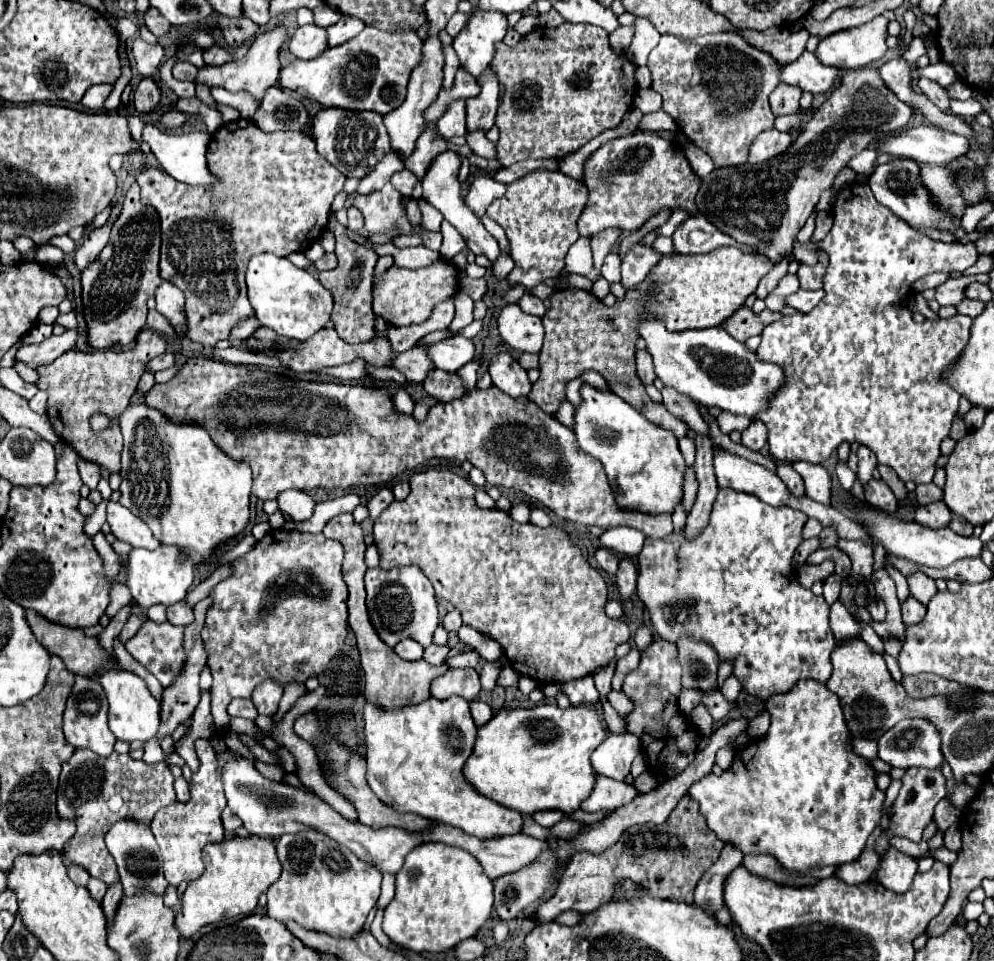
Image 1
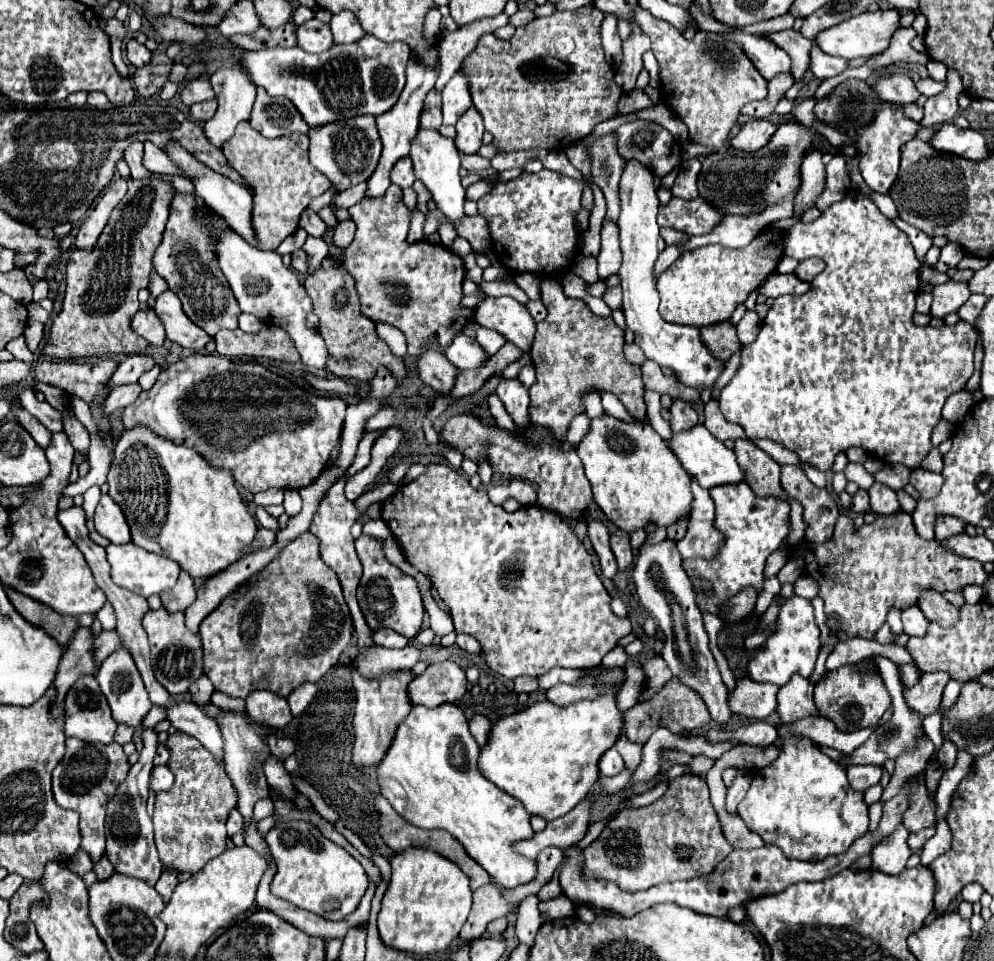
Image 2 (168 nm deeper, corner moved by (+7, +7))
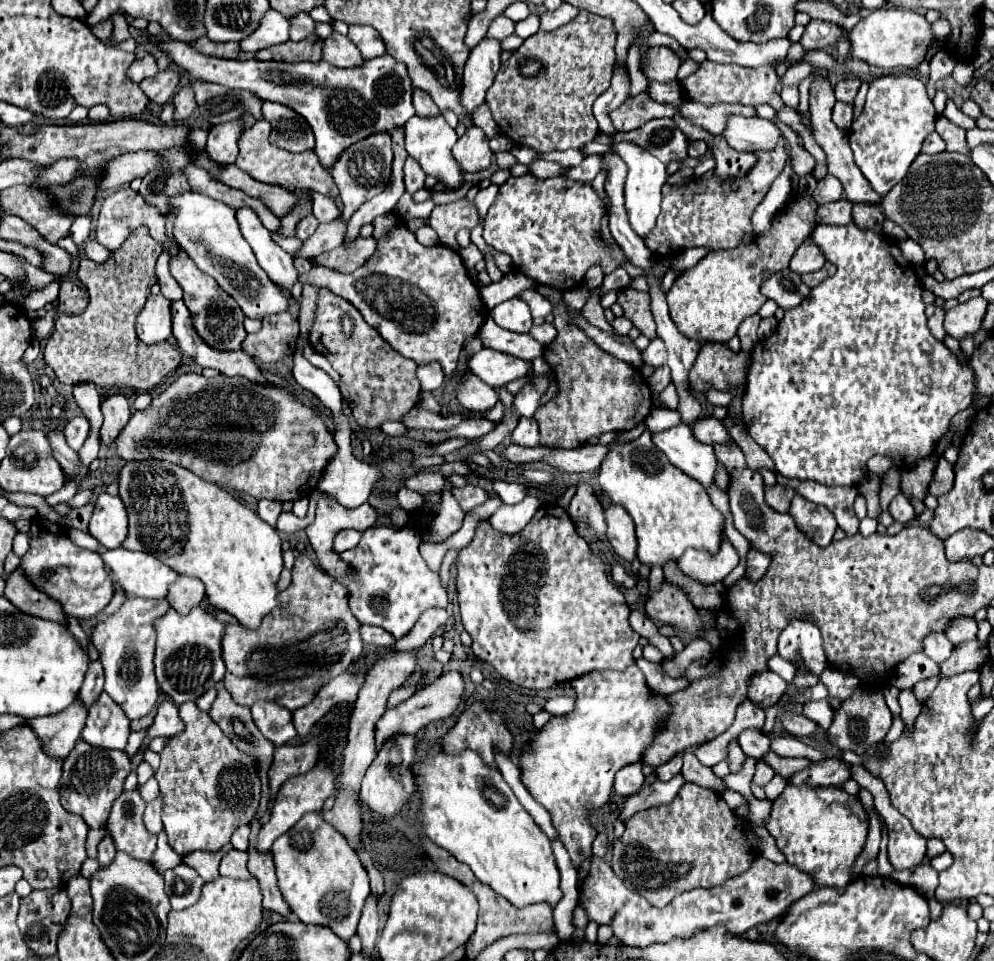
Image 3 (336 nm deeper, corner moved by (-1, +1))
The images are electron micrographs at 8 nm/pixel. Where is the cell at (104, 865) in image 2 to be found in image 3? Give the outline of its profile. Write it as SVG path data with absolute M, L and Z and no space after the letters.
M105 833L103 841L99 843L99 857L97 857L99 867L109 867L113 863L113 859L115 859L115 853L117 853L117 849L113 845L113 839L109 837L109 833Z

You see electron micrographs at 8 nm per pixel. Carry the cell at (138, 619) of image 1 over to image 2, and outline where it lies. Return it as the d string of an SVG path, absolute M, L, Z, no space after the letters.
M101 631L101 635L93 643L93 659L97 661L97 667L103 663L107 655L111 655L121 645L121 639L117 631Z

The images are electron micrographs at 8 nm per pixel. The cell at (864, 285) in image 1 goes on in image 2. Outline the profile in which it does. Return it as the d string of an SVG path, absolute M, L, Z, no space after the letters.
M849 191L839 203L831 205L821 213L821 217L813 223L803 223L799 221L797 225L791 227L791 237L789 231L785 233L785 255L791 255L793 259L807 259L807 257L821 257L825 261L825 271L819 273L813 281L811 287L805 295L787 295L787 297L777 297L769 309L769 315L763 321L763 327L757 335L757 339L751 345L745 345L741 349L741 365L731 379L731 383L723 389L719 405L727 421L737 423L745 429L749 439L771 439L775 443L785 445L787 449L795 451L803 463L809 463L817 471L829 471L833 467L833 461L839 453L847 451L849 447L863 447L867 449L873 457L881 459L883 463L903 463L909 469L915 469L921 465L921 461L927 457L931 451L931 431L941 419L941 409L947 401L949 395L965 389L969 377L973 375L973 351L977 343L977 331L973 325L959 321L957 325L949 327L943 325L941 329L933 327L919 327L913 323L913 313L915 313L915 297L919 289L919 268L920 262L915 257L915 249L907 235L899 231L875 205L871 199L867 199L859 191Z

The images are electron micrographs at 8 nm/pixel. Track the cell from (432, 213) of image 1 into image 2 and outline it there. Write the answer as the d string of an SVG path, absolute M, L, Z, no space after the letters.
M391 185L383 197L361 199L357 205L353 205L353 209L349 209L349 213L351 219L357 223L357 233L353 243L345 249L345 257L335 259L335 263L339 267L345 267L349 275L353 275L361 301L361 313L371 321L381 321L397 327L407 339L411 357L421 355L421 347L425 347L425 343L429 343L431 337L437 339L441 353L445 353L445 347L449 347L453 337L459 335L471 321L471 309L461 307L463 299L461 283L465 279L463 259L442 244L429 243L425 240L407 243L409 209L403 205L401 187L397 185Z

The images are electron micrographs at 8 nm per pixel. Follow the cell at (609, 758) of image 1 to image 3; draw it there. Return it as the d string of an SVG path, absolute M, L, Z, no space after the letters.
M631 763L631 765L625 765L617 771L615 787L613 787L615 795L629 797L629 795L635 795L641 789L641 785L645 781L645 777L641 773L641 767L643 767L641 763Z

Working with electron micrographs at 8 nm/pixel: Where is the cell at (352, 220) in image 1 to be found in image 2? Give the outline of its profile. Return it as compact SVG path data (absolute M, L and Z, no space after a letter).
M341 221L337 227L335 227L335 233L331 237L331 243L335 247L341 247L345 249L351 241L353 241L353 235L355 235L355 223L353 221Z

